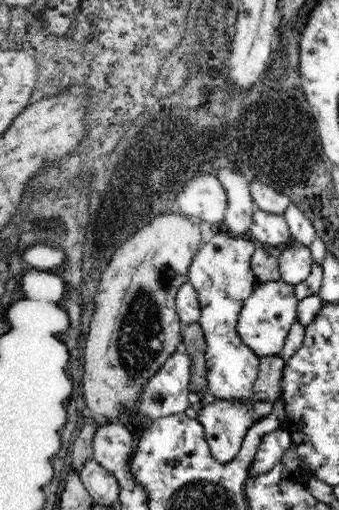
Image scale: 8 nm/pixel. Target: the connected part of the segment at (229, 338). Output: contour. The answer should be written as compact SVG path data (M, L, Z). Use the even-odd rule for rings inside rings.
M216 228L215 236L204 243L192 258L188 268L187 281L198 293L201 318L198 324L204 333L204 355L206 355L206 392L191 392L190 402L198 402L206 393L224 400L251 400L253 384L259 371L259 356L240 338L238 322L243 302L252 294L258 284L251 269L255 252L255 241L233 237L223 228Z

